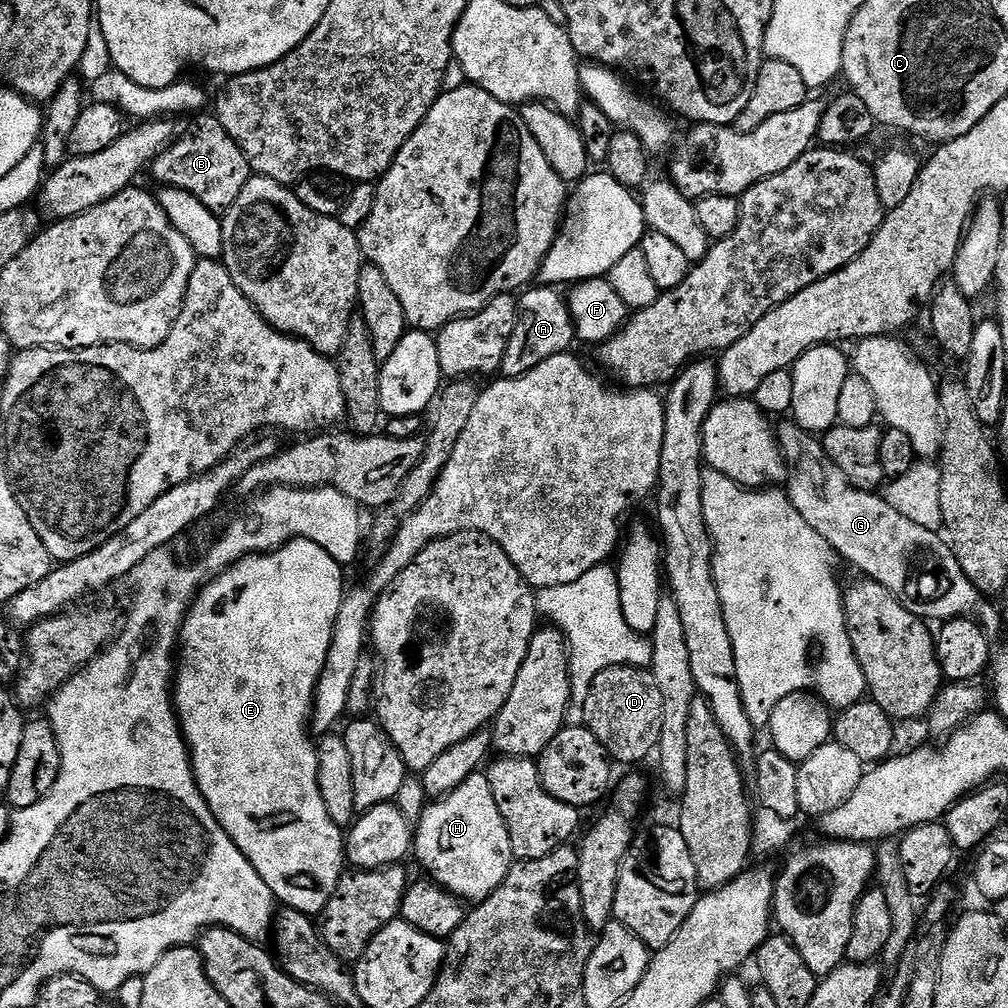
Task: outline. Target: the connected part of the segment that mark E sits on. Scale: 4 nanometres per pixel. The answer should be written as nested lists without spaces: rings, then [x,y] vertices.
[[[292,540],[275,552],[242,557],[215,578],[209,579],[192,601],[188,616],[180,628],[178,663],[174,668],[174,707],[180,730],[184,733],[184,743],[188,745],[188,754],[192,757],[192,773],[196,776],[196,785],[202,798],[210,806],[210,814],[214,814],[222,830],[226,830],[238,850],[242,850],[244,857],[252,863],[254,870],[258,870],[262,882],[270,886],[277,901],[281,905],[309,914],[323,912],[346,868],[346,840],[342,829],[333,822],[330,814],[326,814],[326,802],[322,802],[318,786],[318,754],[310,735],[312,699],[316,697],[318,678],[326,666],[326,656],[330,654],[334,638],[334,622],[344,601],[344,572],[345,569],[329,552],[322,550],[318,542],[309,540]]]

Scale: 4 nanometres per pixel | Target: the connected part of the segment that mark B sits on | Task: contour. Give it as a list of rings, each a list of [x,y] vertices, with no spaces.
[[[197,115],[193,119],[197,120],[185,132],[183,129],[167,150],[158,154],[158,158],[150,165],[150,173],[157,180],[157,185],[186,190],[211,212],[223,214],[230,206],[234,206],[234,198],[242,194],[242,186],[246,186],[253,170],[238,142],[226,134],[222,122],[215,115],[206,115]]]

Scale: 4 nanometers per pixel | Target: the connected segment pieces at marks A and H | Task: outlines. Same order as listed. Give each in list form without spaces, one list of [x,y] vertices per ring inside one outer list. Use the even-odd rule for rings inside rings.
[[[532,286],[519,297],[514,334],[510,334],[510,346],[506,346],[506,358],[500,367],[500,372],[505,377],[526,374],[542,362],[571,349],[571,344],[576,340],[576,327],[568,309],[567,299],[556,292],[559,291],[552,286]]]
[[[483,771],[466,778],[449,796],[427,805],[414,828],[414,856],[420,859],[431,879],[465,902],[485,900],[502,886],[514,857],[506,822],[502,822],[502,814],[498,814],[494,790],[490,790]]]

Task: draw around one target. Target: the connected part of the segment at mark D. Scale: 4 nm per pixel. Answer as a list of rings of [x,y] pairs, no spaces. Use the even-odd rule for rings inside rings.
[[[619,664],[618,666],[610,666],[606,670],[602,670],[596,675],[594,682],[590,682],[590,694],[586,694],[583,727],[588,728],[590,734],[594,734],[594,738],[598,738],[598,742],[602,742],[602,746],[608,751],[609,756],[612,757],[617,765],[640,764],[651,752],[653,755],[659,749],[660,739],[662,738],[662,714],[666,714],[666,706],[662,706],[662,689],[658,686],[654,674],[648,668],[635,668],[629,664]]]

